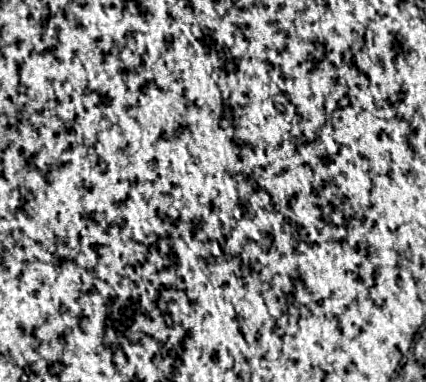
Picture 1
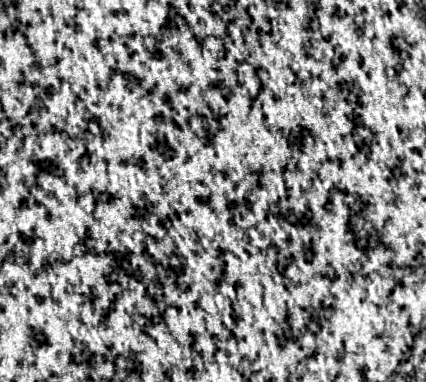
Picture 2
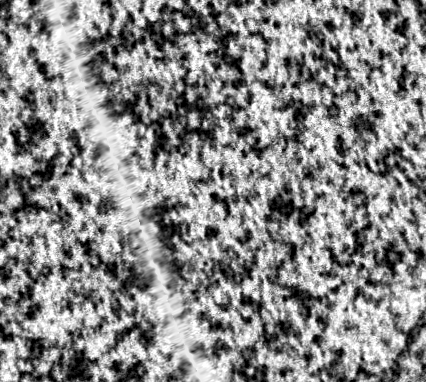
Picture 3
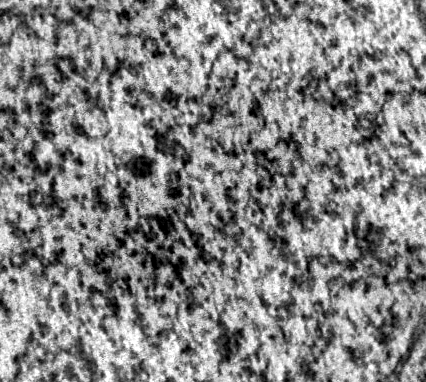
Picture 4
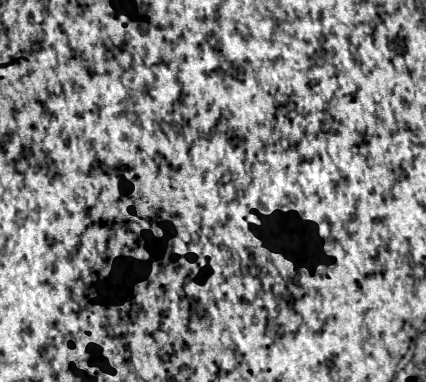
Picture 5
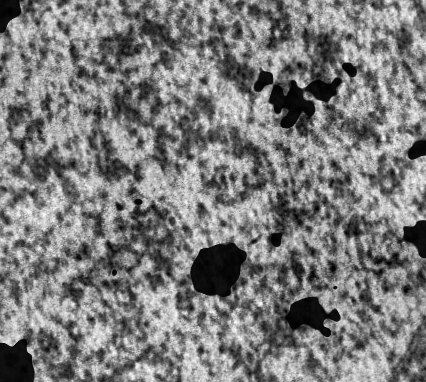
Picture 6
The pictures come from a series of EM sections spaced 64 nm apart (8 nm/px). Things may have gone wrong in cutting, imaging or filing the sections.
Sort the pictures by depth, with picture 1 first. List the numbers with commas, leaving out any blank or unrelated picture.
1, 5, 6, 3, 2, 4

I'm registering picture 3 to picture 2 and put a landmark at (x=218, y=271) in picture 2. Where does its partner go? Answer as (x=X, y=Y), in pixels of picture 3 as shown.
(x=216, y=266)

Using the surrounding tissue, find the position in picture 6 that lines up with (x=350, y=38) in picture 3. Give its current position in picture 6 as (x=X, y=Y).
(x=352, y=43)

